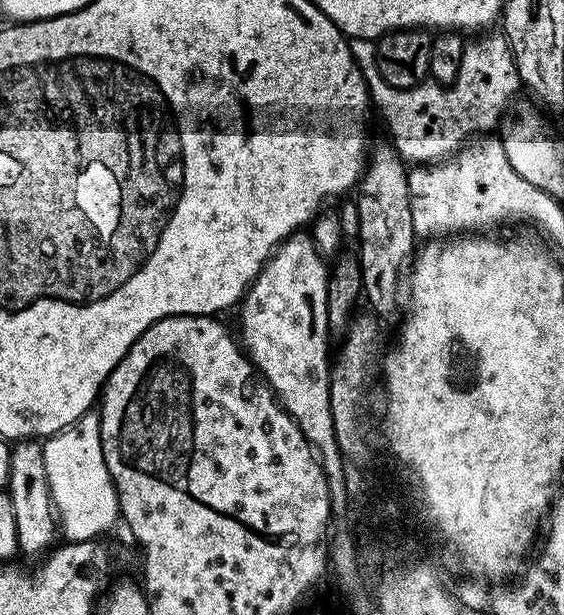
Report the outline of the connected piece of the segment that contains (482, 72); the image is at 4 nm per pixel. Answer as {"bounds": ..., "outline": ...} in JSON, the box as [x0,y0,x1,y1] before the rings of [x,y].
{"bounds":[375,33,521,165],"outline":[[[497,33],[497,35],[483,37],[475,43],[471,41],[466,44],[462,64],[459,65],[459,75],[453,84],[447,86],[428,79],[405,90],[384,88],[383,93],[378,97],[376,94],[375,103],[376,106],[377,103],[380,106],[379,109],[385,119],[391,135],[391,145],[399,152],[402,159],[411,165],[432,164],[455,154],[474,135],[494,130],[500,124],[507,109],[505,107],[513,95],[517,91],[520,92],[520,84],[521,78],[509,49],[509,43],[504,34]]]}

